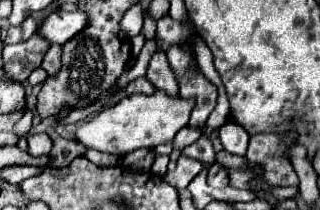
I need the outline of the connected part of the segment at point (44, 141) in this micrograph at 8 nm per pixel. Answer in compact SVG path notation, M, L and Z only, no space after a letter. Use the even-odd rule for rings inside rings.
M46 134L28 136L28 154L32 156L48 156L52 150L52 140Z

